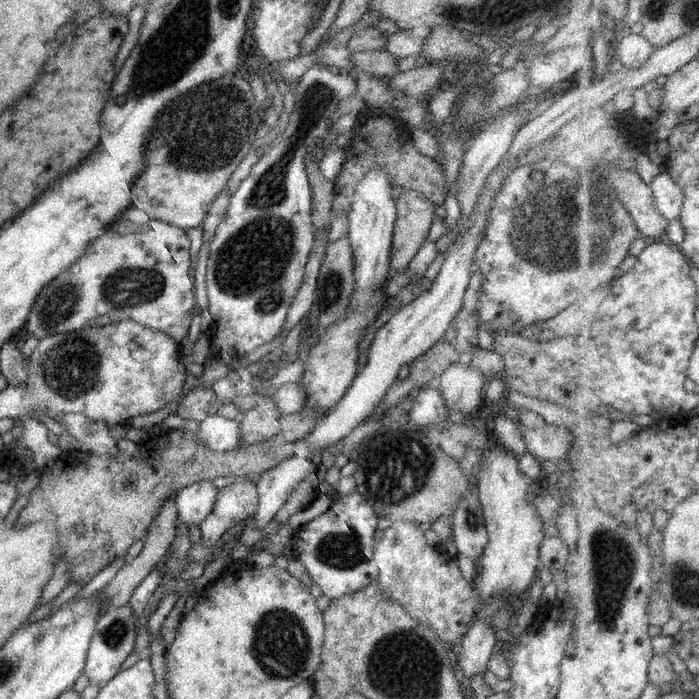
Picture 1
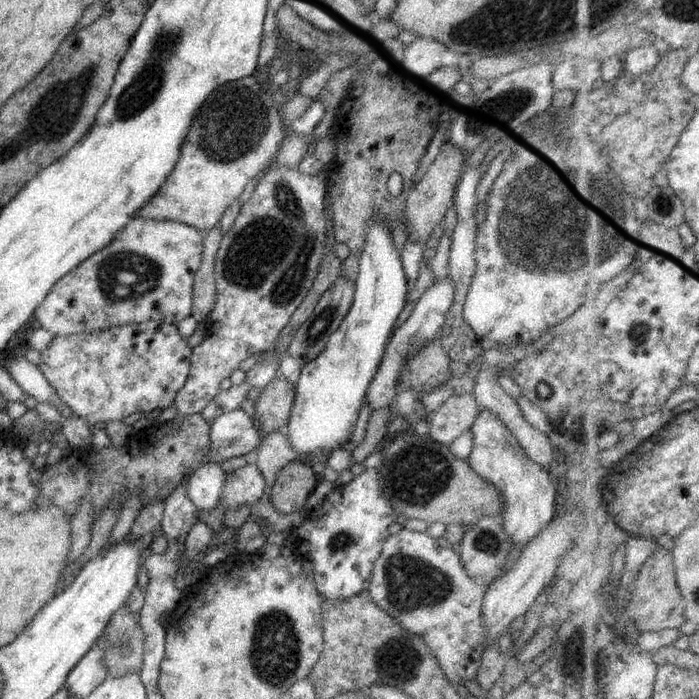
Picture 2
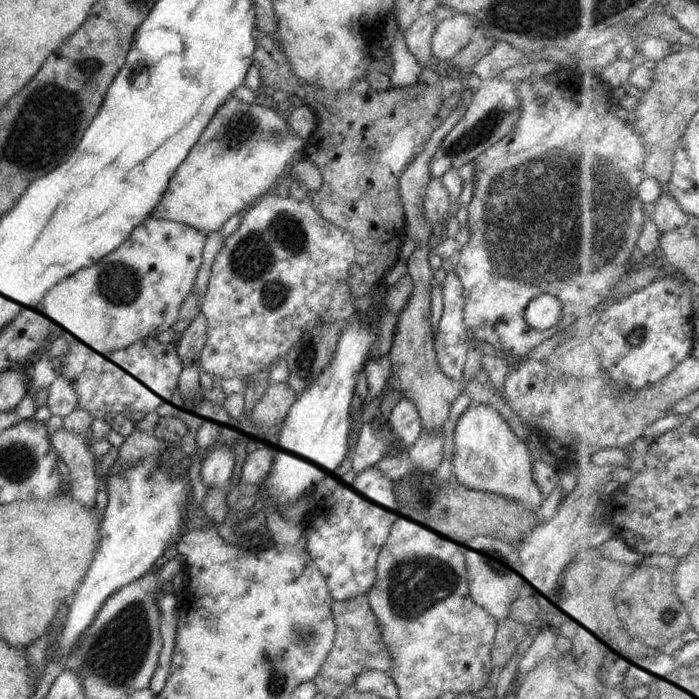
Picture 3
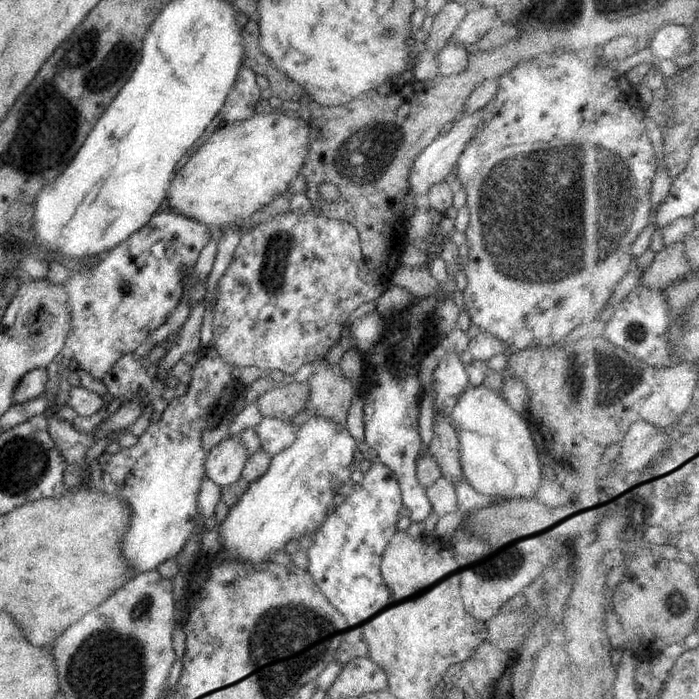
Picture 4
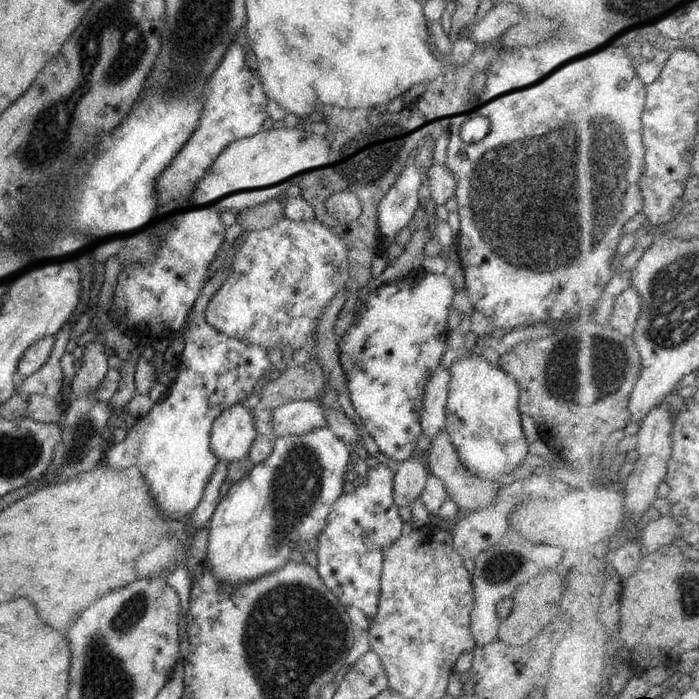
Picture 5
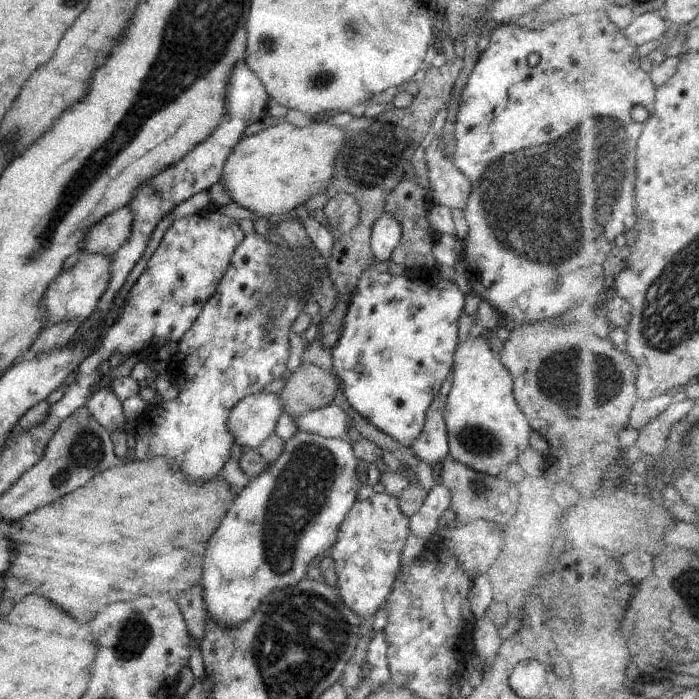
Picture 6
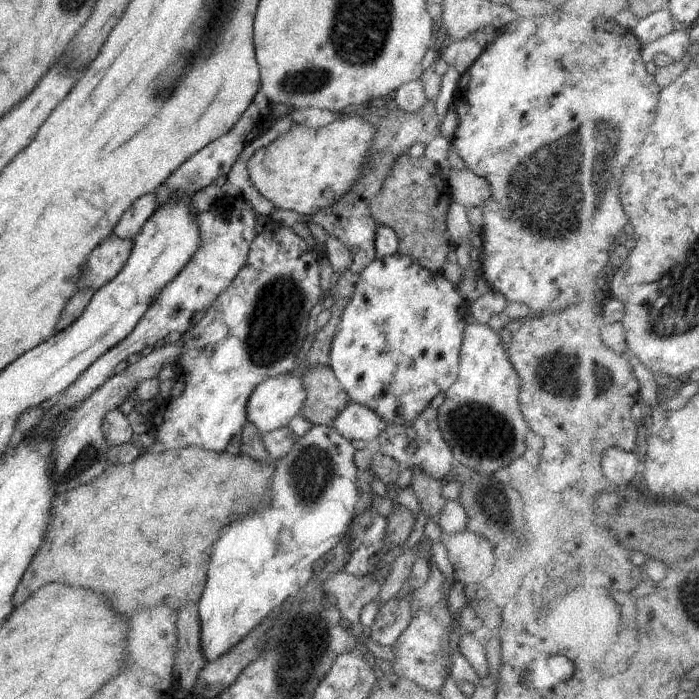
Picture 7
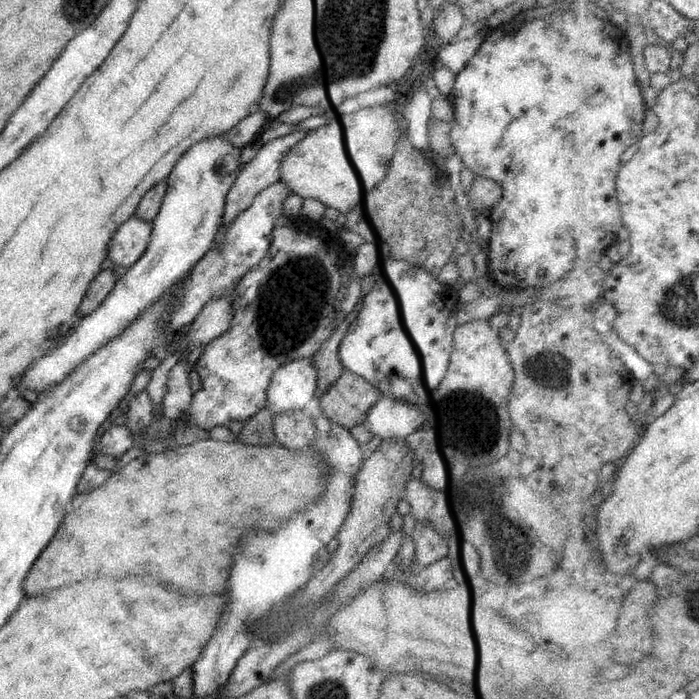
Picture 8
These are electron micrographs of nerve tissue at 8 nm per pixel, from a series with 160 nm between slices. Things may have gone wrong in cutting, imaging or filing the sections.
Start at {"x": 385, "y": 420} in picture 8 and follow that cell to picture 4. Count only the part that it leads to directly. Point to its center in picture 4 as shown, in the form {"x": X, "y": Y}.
{"x": 275, "y": 435}

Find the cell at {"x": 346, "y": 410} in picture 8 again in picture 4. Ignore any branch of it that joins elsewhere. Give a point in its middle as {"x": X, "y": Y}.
{"x": 282, "y": 402}

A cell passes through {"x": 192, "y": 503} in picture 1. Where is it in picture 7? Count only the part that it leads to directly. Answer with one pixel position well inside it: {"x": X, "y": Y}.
{"x": 278, "y": 401}

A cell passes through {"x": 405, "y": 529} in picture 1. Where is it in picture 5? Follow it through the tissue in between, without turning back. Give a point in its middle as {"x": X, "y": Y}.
{"x": 422, "y": 623}

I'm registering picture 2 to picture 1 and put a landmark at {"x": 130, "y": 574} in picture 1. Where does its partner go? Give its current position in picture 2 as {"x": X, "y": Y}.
{"x": 128, "y": 567}

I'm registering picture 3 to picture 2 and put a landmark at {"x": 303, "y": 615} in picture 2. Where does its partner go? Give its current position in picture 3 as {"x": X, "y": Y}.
{"x": 306, "y": 611}

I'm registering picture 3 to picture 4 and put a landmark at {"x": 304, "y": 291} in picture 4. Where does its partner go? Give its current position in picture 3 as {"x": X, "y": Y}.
{"x": 300, "y": 292}

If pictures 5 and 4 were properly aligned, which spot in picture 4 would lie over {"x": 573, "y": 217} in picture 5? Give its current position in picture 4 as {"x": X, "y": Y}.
{"x": 578, "y": 227}

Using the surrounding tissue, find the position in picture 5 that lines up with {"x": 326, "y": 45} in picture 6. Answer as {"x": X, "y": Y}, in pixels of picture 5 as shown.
{"x": 329, "y": 51}

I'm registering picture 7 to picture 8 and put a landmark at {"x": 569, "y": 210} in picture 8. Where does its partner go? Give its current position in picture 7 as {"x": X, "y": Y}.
{"x": 576, "y": 208}

